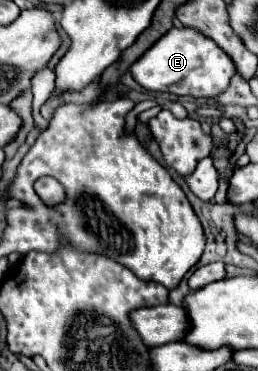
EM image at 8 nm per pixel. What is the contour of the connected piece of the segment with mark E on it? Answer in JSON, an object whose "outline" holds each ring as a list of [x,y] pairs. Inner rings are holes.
{"outline":[[[172,27],[130,67],[130,73],[148,91],[214,99],[228,89],[232,77],[236,75],[236,65],[220,47],[216,47],[216,43],[212,43],[212,39],[198,29]]]}

